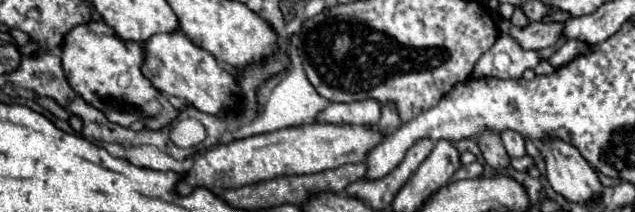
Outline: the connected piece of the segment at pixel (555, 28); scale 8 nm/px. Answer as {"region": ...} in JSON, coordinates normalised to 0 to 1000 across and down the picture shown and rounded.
{"region":[[[789,90],[787,142],[791,156],[803,165],[822,231],[854,231],[872,212],[885,156],[885,108],[831,108],[828,127],[813,127],[802,94]]]}

